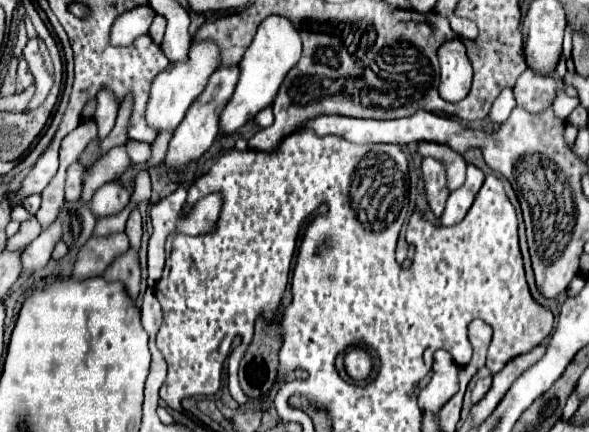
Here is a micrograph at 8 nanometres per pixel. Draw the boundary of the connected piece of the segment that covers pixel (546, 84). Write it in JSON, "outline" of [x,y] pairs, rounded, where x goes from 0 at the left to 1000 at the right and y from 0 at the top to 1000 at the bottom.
{"outline":[[[895,157],[874,194],[874,231],[895,259],[915,264],[939,245],[946,208],[956,208],[952,194],[959,194],[956,181],[915,176]]]}

